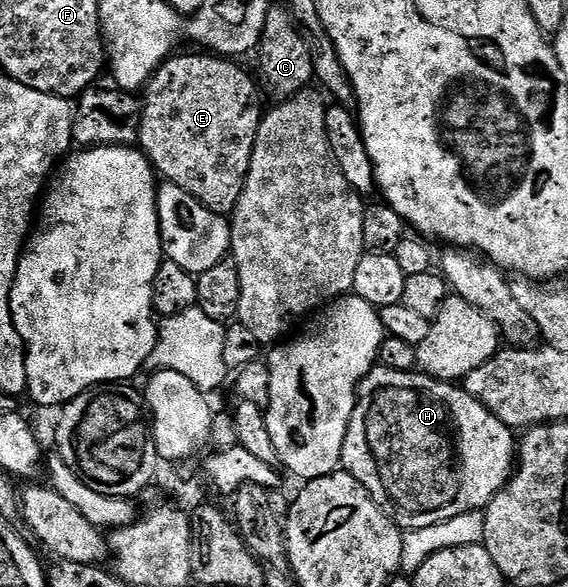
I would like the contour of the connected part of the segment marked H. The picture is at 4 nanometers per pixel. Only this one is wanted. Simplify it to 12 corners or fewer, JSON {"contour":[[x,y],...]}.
{"contour":[[380,364],[341,466],[402,532],[484,511],[514,431]]}

